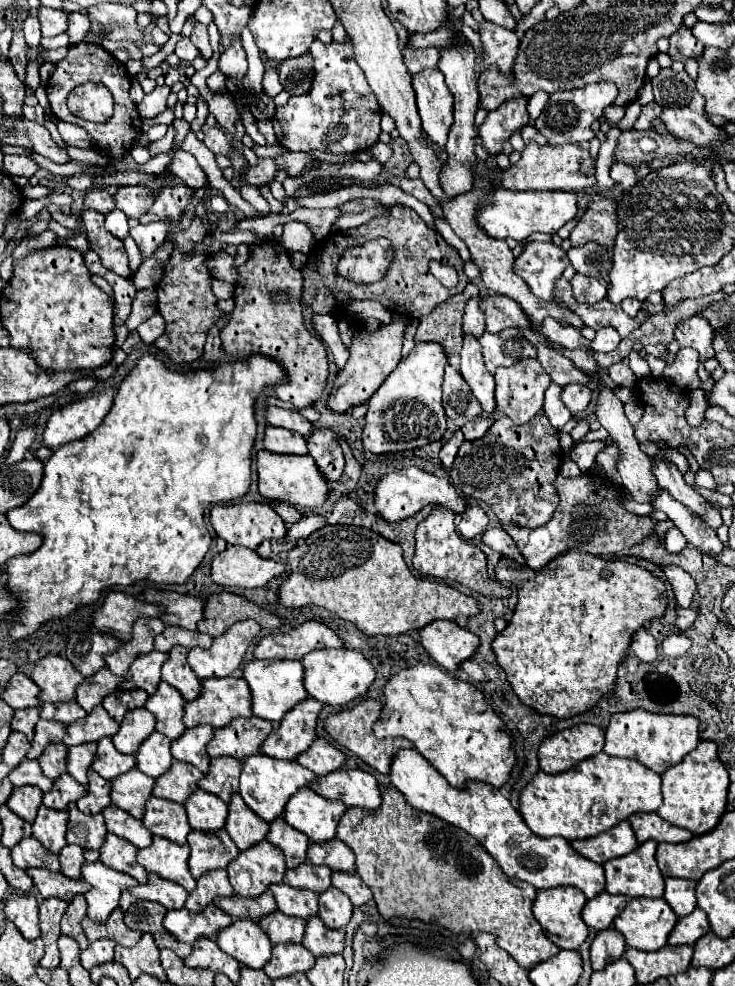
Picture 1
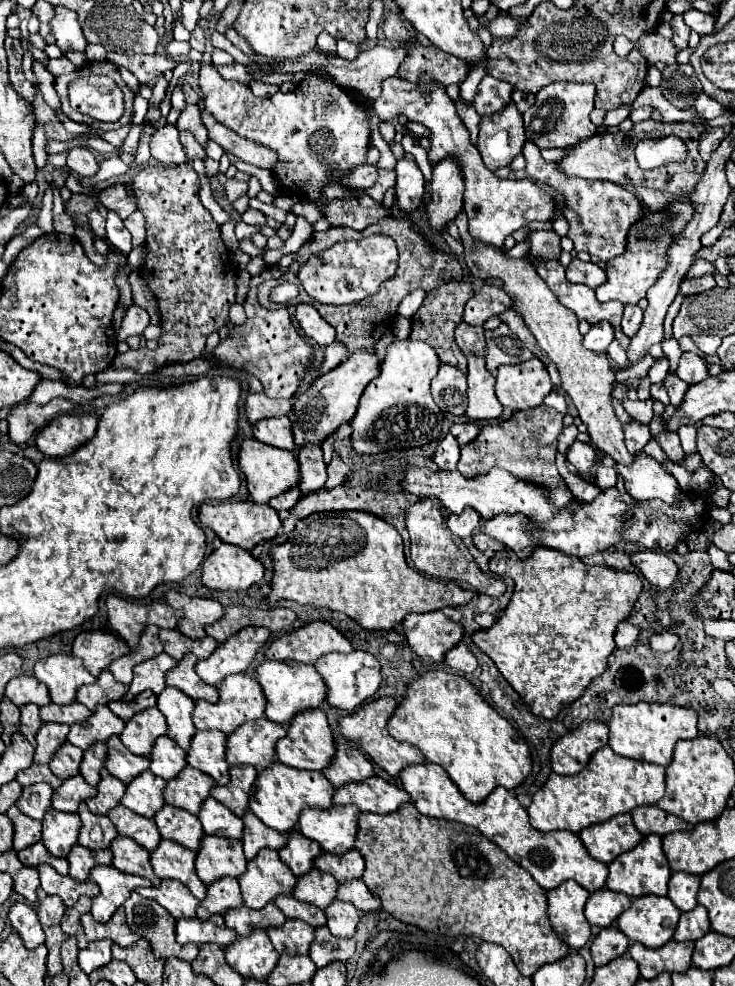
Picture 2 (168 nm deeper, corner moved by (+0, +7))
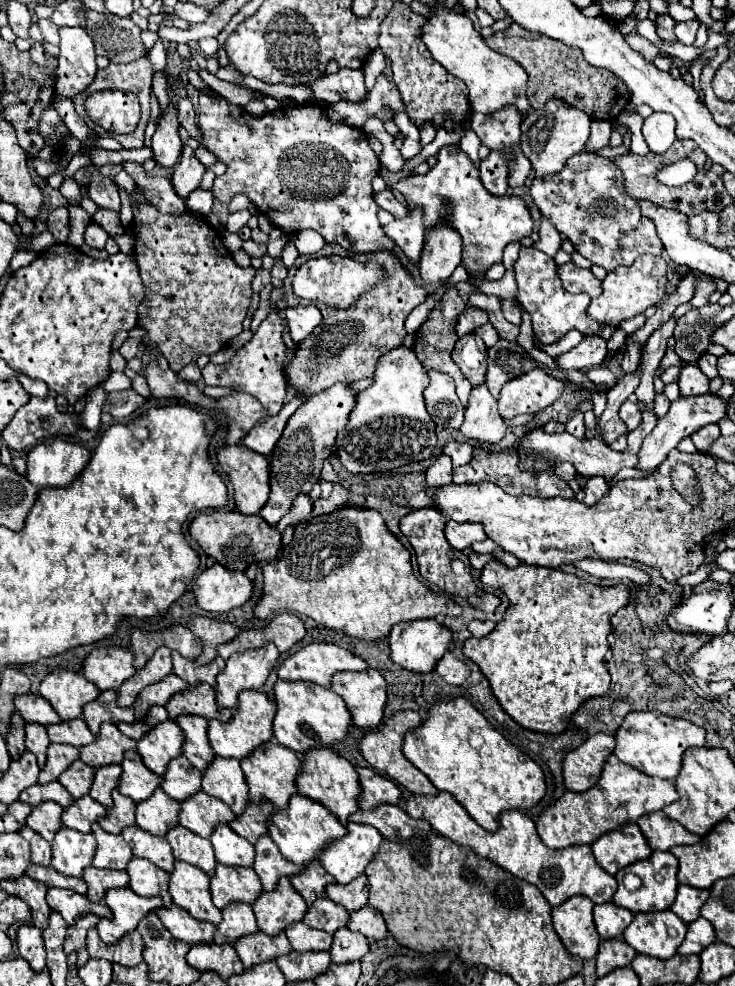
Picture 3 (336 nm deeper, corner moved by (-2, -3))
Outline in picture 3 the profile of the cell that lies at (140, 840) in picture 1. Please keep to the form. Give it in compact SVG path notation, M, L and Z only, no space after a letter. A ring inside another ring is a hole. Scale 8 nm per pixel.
M136 826L124 828L122 838L132 848L134 856L148 858L158 868L162 868L166 872L172 872L172 868L174 868L174 856L172 856L172 848L166 842L166 838L152 836L152 834L148 834L148 832L144 832L142 828L136 828Z

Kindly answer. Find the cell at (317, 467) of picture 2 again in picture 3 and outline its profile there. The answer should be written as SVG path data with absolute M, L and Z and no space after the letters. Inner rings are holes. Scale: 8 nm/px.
M304 492L304 494L296 496L296 500L294 500L294 504L292 504L290 514L286 514L286 516L278 522L278 526L276 526L276 528L282 532L286 526L294 526L294 524L298 524L298 522L306 520L306 518L310 516L312 508L314 508L314 502L312 502L310 494L306 494L306 492Z

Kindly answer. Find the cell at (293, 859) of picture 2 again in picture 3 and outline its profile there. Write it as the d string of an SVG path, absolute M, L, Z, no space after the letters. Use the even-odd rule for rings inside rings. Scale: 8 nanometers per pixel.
M316 860L316 864L308 864L308 868L304 868L300 872L300 876L290 876L290 882L300 892L300 896L306 900L306 904L310 906L318 896L324 896L326 884L336 882L336 880L332 880L332 876Z

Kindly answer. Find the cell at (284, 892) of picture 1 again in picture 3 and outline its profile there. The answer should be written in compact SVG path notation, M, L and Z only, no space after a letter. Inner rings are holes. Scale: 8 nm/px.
M292 924L286 932L292 948L296 952L306 952L306 950L330 950L332 944L332 934L320 932L316 928L308 928L308 924Z

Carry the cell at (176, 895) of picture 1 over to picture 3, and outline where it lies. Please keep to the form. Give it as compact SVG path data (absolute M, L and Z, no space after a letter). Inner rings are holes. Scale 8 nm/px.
M172 904L170 908L162 906L162 908L156 908L156 914L174 938L184 940L188 944L212 942L216 926L208 924L208 922L192 920L192 916L188 916L188 912L184 912L184 908L176 908L176 904Z

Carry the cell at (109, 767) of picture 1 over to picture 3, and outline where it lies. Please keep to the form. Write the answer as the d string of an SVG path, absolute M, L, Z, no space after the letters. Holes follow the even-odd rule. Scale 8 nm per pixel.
M134 750L124 754L124 760L120 766L122 766L122 776L118 782L118 790L120 794L132 798L134 802L142 802L150 798L150 794L162 782L162 776L148 770Z

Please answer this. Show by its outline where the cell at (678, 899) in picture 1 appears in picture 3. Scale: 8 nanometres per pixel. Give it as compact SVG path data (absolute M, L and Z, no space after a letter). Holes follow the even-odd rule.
M678 886L678 896L670 910L678 914L686 924L696 920L700 916L700 908L708 898L708 890L692 888L692 886Z

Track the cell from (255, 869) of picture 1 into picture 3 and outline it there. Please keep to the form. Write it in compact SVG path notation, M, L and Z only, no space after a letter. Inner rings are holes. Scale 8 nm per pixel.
M280 880L276 892L260 892L260 900L252 904L258 928L270 936L284 932L288 924L302 920L306 908L304 898L292 888L290 880Z

